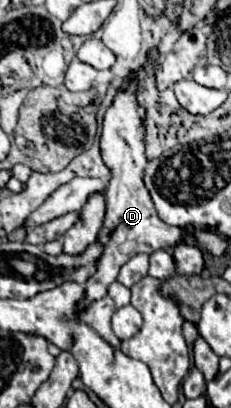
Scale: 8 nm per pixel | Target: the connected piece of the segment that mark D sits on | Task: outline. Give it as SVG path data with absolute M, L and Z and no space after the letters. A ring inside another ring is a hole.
M131 77L121 89L115 93L113 103L103 115L103 131L101 131L101 159L107 165L111 177L109 177L109 187L105 191L107 199L107 217L103 225L103 241L107 243L99 263L97 263L97 273L85 283L85 293L89 301L101 299L107 293L107 287L117 279L119 269L139 253L151 253L159 249L169 249L177 245L187 233L179 227L171 227L163 223L153 207L151 195L143 183L143 173L147 167L147 157L145 157L145 123L141 119L141 107L137 103L141 89L139 81ZM109 229L115 229L113 237L107 237Z

